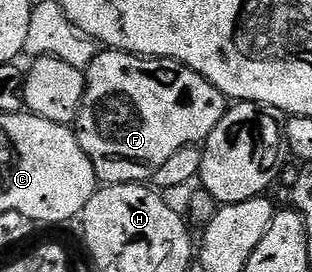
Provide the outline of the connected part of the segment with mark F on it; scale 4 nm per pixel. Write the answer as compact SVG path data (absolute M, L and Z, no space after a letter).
M104 48L85 70L87 82L81 99L79 115L73 122L85 155L93 163L96 178L103 185L147 183L154 178L157 167L166 163L177 151L198 146L221 123L229 108L229 99L209 79L197 75L189 67L170 57L138 57L135 53L121 53L118 49Z

